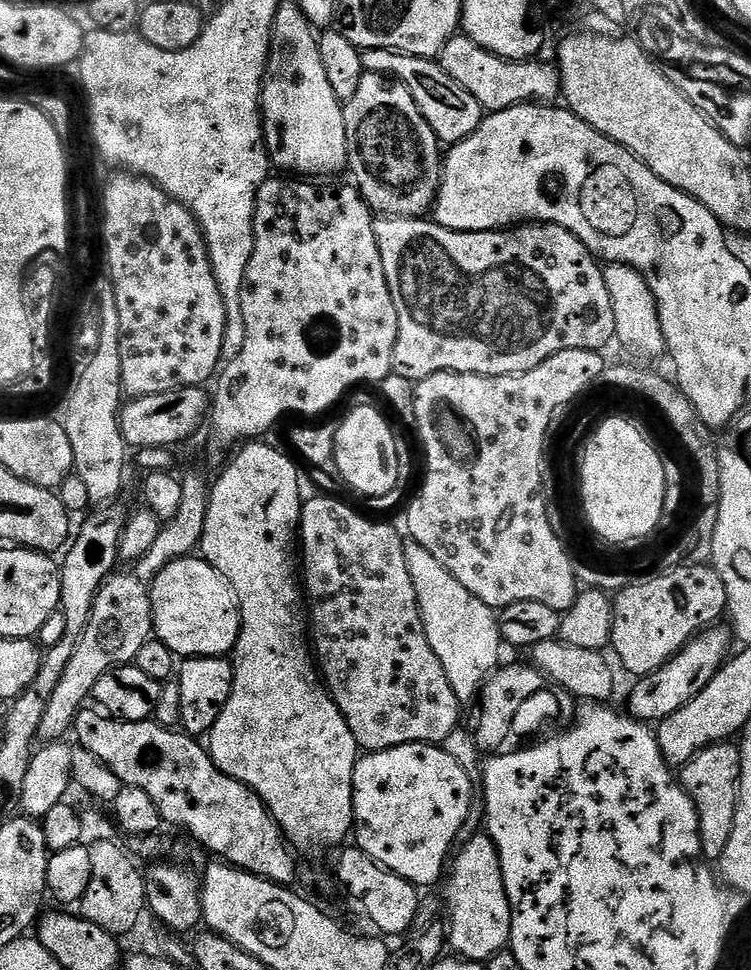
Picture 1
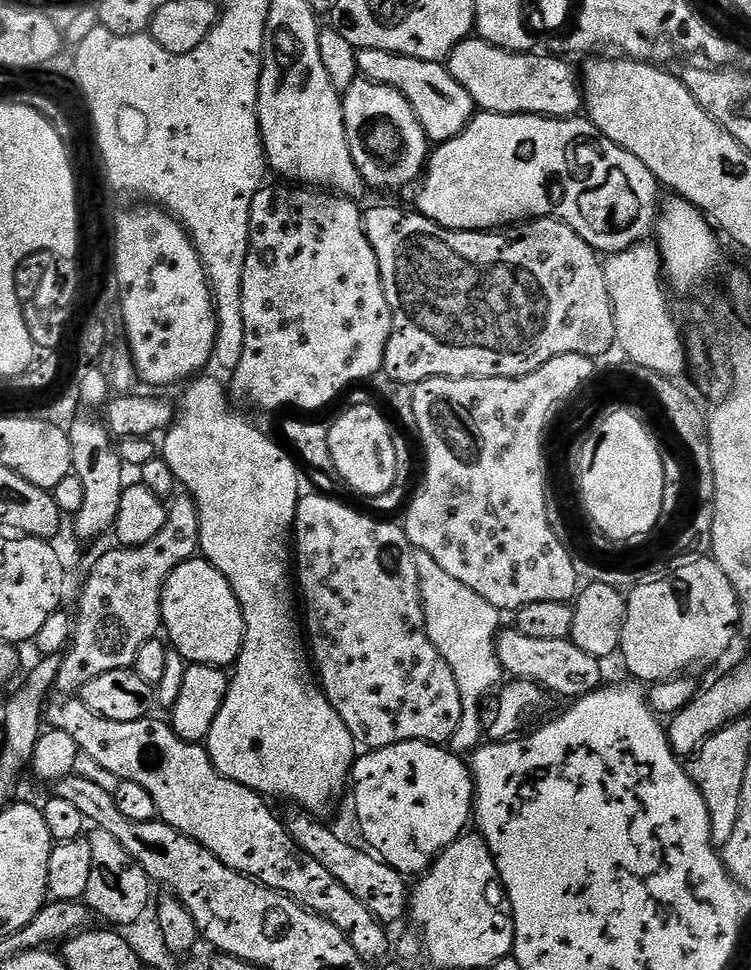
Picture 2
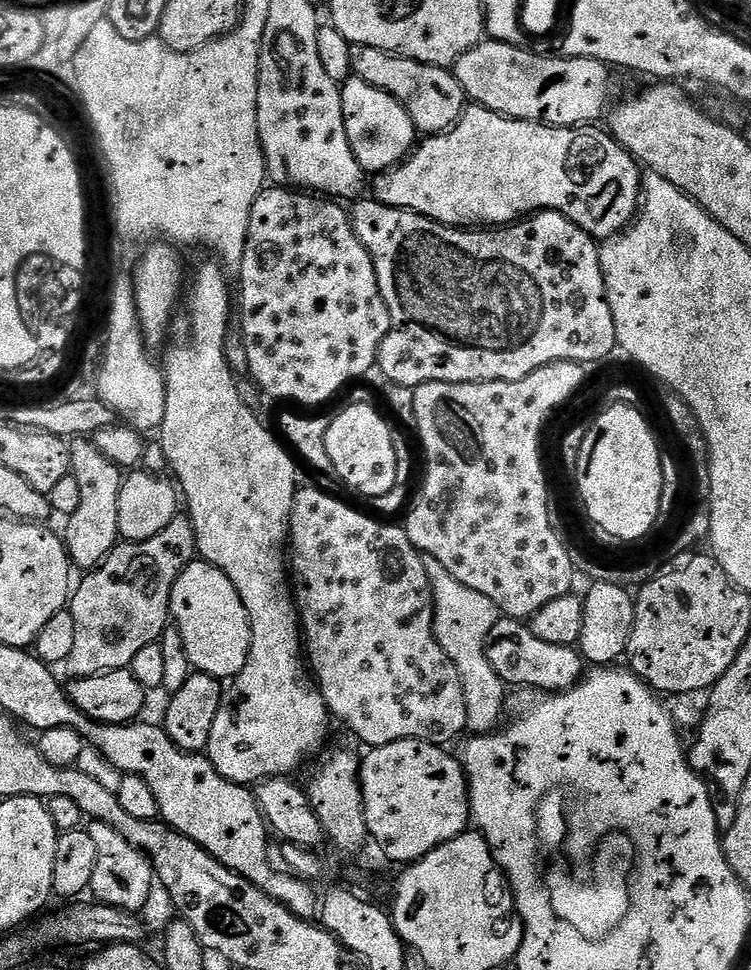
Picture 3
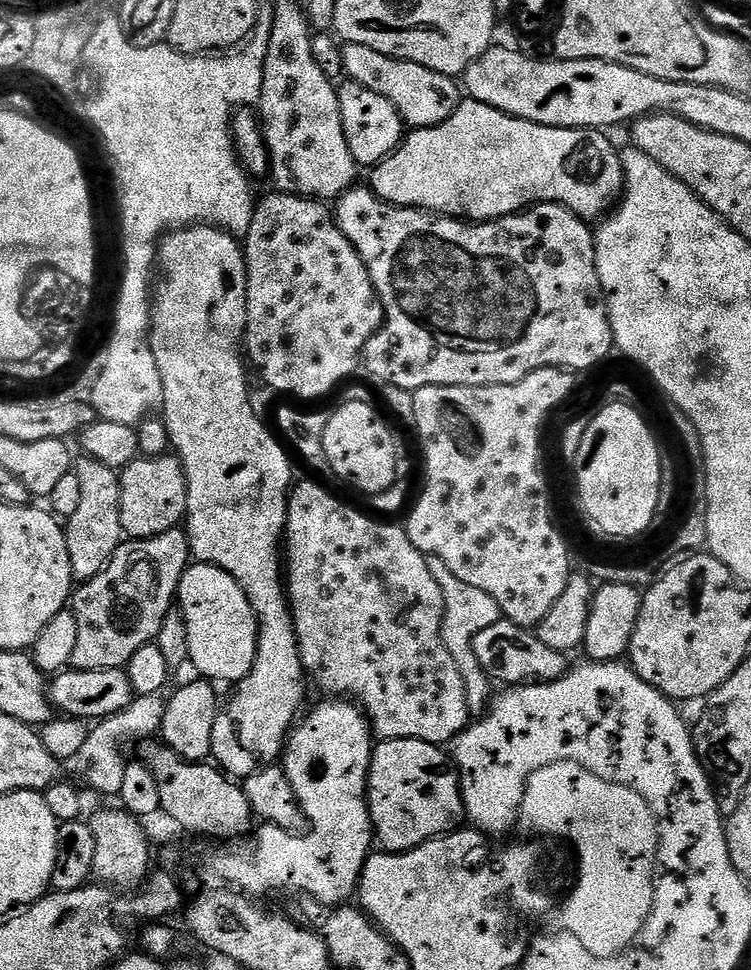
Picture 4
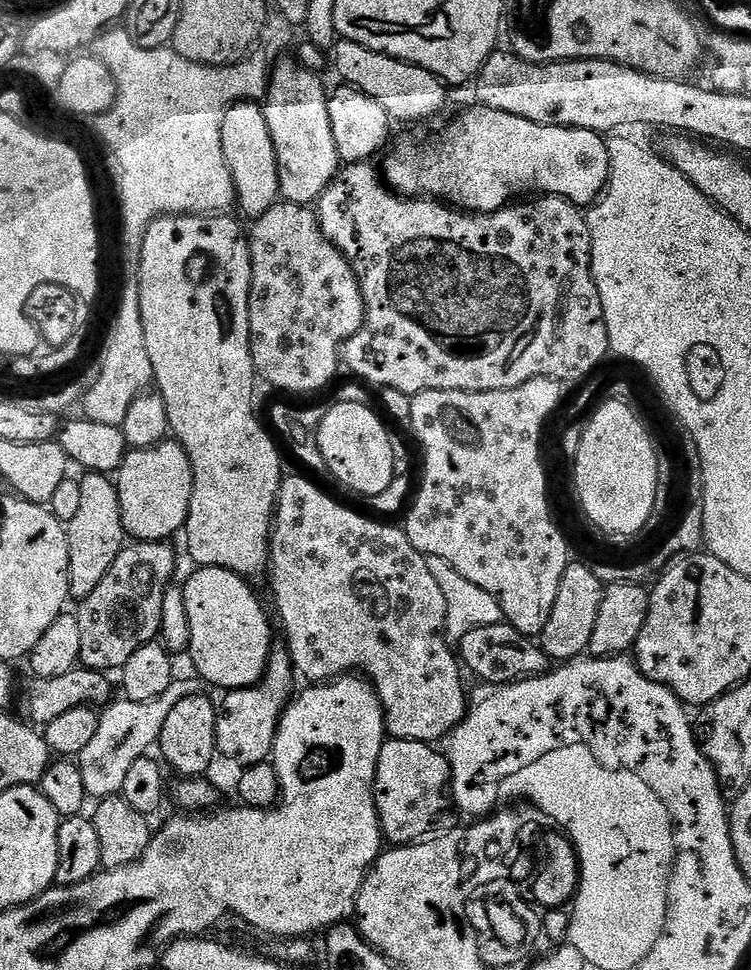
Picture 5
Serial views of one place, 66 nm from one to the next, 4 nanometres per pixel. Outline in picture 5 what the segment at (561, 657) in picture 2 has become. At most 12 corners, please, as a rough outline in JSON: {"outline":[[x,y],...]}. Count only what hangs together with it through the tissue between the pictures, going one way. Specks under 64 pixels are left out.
{"outline":[[507,622],[458,642],[463,667],[485,684],[542,676],[548,655]]}

